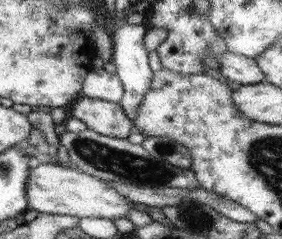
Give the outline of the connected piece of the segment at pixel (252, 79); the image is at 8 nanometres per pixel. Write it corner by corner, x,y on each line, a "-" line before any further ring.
229,52
215,58
216,63
220,65
220,73
235,85
257,85
265,82
265,76
255,59

